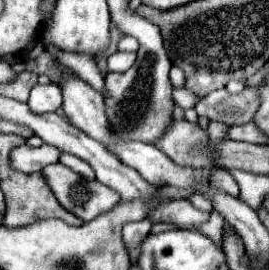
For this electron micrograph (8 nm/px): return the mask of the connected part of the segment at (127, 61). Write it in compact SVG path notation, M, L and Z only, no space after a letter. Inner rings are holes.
M117 51L115 55L109 55L107 71L123 73L123 71L127 71L133 65L133 61L135 61L135 53L121 53L121 51Z

